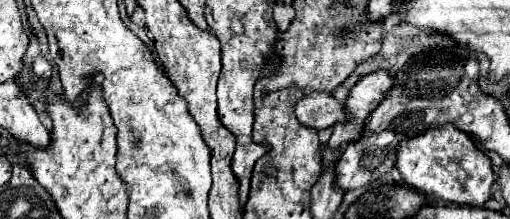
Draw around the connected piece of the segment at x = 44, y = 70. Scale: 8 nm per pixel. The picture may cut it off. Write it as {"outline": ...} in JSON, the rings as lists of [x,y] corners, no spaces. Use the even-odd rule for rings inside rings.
{"outline":[[[38,55],[36,59],[32,59],[32,71],[34,71],[38,77],[48,79],[50,73],[52,73],[52,65],[50,65],[42,55]]]}

